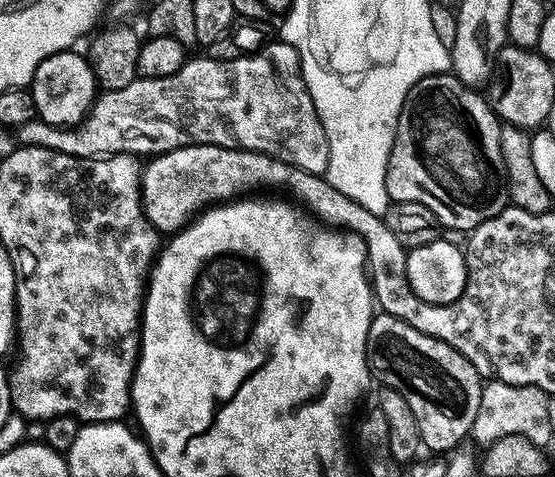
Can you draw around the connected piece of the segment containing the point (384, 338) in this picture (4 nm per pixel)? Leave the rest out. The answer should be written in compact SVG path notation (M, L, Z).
M380 311L372 315L369 326L367 367L377 377L378 383L380 380L383 388L392 388L394 392L401 394L401 398L405 398L405 402L409 402L409 410L413 410L413 418L417 418L417 426L421 430L423 448L429 450L428 453L450 453L470 437L471 427L477 418L477 410L481 406L484 381L481 379L479 369L453 346L437 338L429 338L429 334L421 334L421 330L413 330L411 324L401 322L389 313Z

